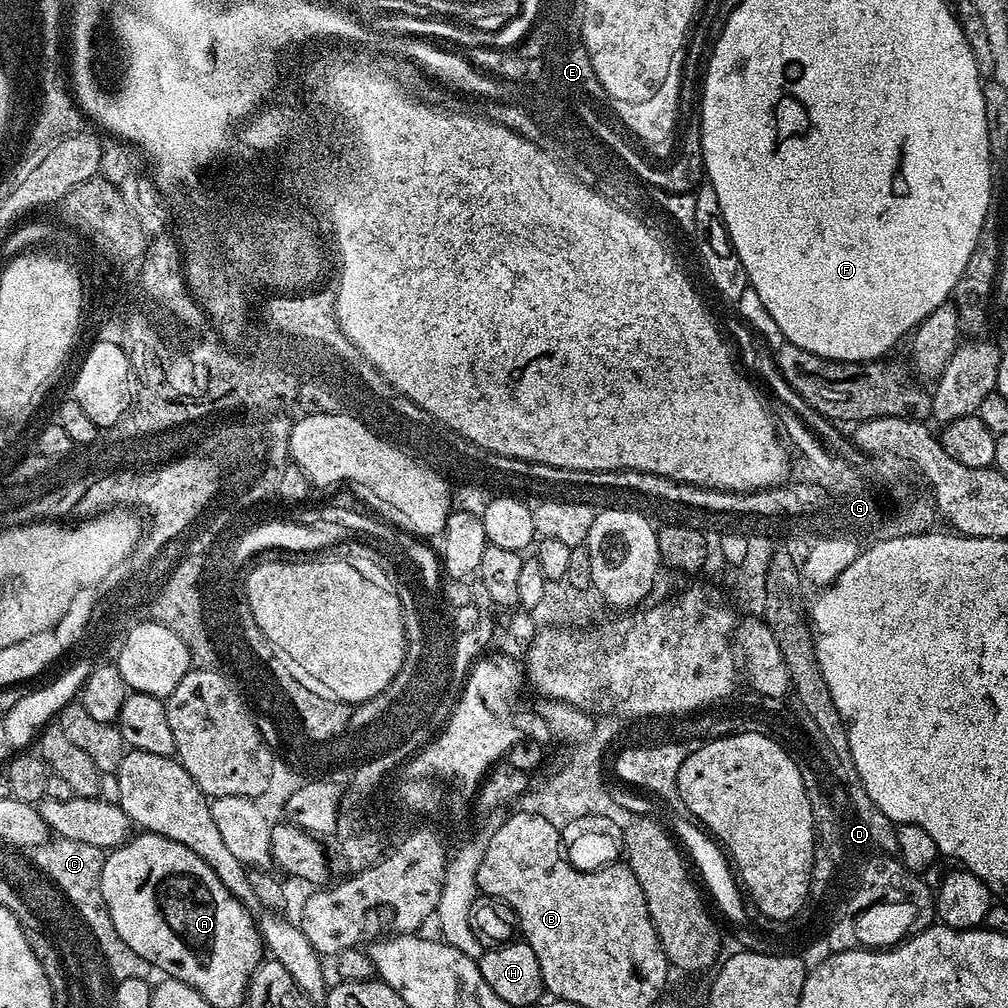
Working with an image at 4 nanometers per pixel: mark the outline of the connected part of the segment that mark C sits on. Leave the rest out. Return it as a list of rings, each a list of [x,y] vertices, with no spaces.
[[[52,838],[48,843],[41,844],[31,855],[33,864],[39,862],[43,868],[48,868],[48,872],[52,872],[52,876],[56,876],[56,880],[60,880],[60,884],[64,884],[64,892],[68,892],[68,896],[76,900],[80,912],[88,916],[88,924],[96,928],[96,936],[100,936],[100,944],[104,944],[104,950],[124,950],[120,946],[121,942],[118,942],[118,930],[114,930],[114,922],[110,922],[110,914],[106,910],[106,902],[100,889],[105,849],[89,846],[86,842]]]

